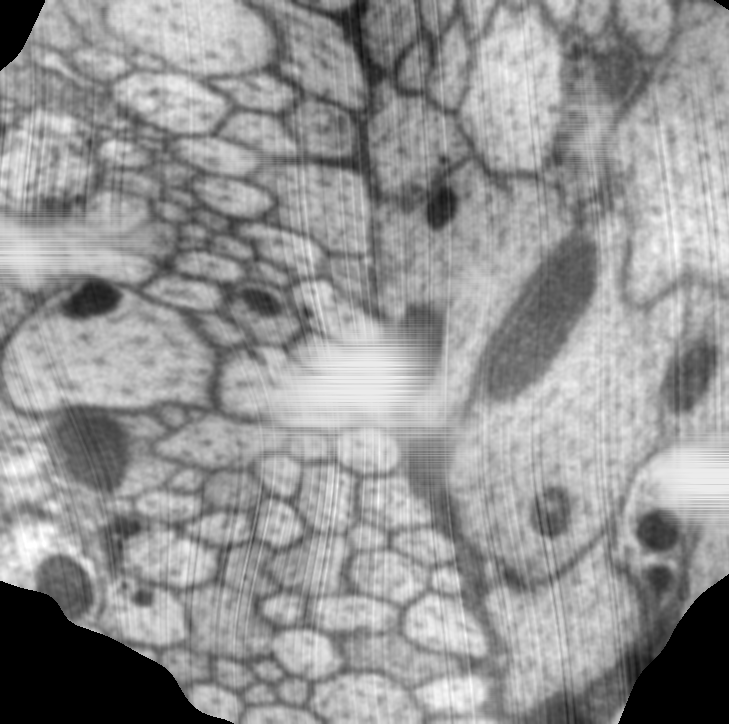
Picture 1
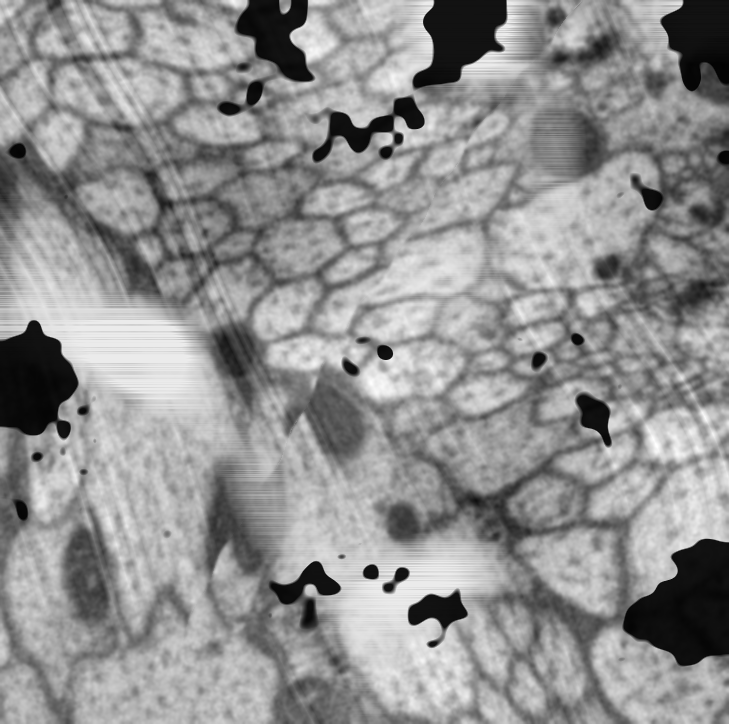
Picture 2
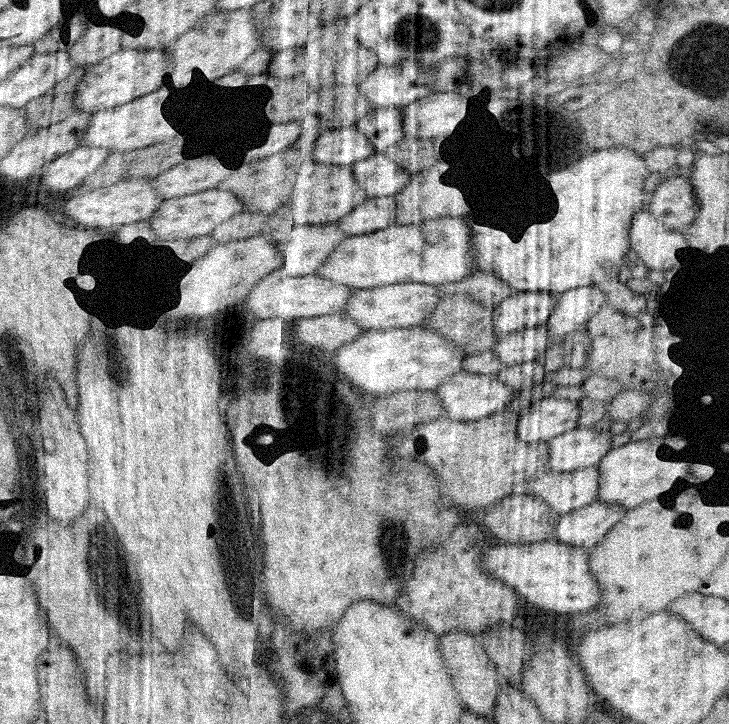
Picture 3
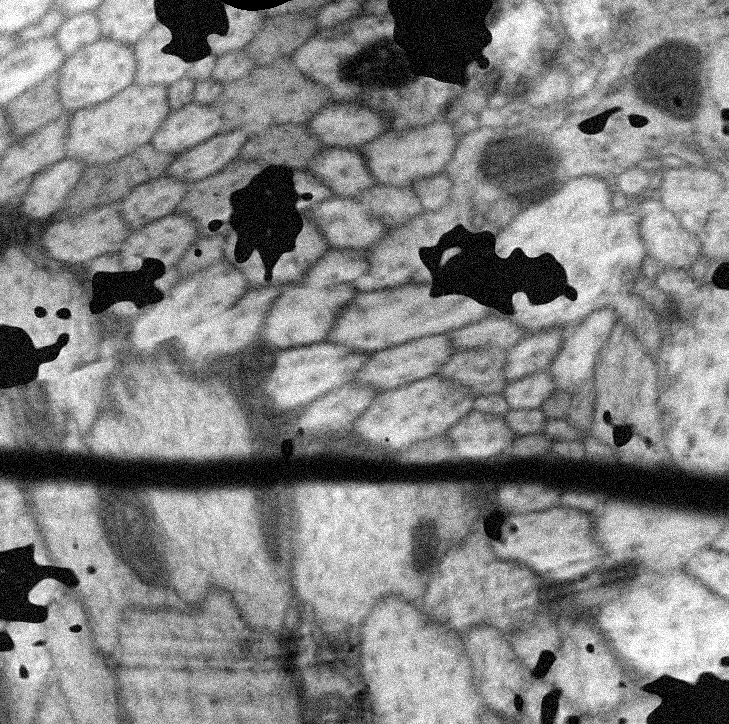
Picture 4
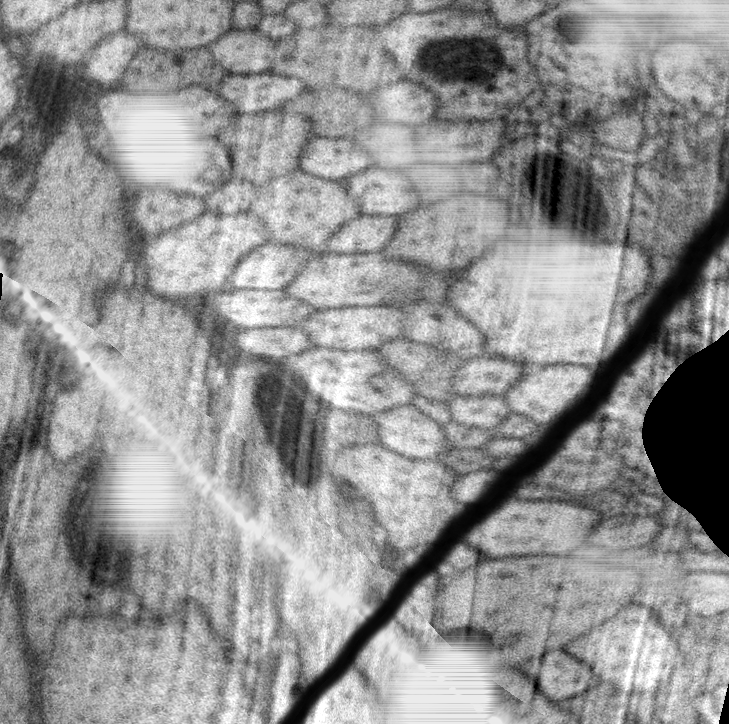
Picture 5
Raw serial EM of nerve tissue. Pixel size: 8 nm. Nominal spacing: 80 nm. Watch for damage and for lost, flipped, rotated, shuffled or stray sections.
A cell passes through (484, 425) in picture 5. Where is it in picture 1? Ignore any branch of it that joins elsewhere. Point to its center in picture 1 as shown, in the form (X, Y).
(220, 269)

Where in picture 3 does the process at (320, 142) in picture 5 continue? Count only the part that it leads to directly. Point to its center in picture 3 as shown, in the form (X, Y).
(339, 147)

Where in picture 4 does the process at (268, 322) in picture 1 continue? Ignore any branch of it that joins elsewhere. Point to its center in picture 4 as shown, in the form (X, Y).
(484, 371)

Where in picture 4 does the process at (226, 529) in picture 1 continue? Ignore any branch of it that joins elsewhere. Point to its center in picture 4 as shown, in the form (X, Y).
(343, 171)

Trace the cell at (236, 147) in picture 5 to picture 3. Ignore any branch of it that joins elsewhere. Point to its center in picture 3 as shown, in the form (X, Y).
(265, 184)

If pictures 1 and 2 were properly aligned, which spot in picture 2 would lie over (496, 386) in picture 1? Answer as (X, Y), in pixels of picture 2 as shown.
(229, 450)

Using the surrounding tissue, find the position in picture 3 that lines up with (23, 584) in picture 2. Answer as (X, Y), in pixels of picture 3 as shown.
(48, 563)

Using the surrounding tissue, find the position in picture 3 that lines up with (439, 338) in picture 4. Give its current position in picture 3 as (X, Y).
(409, 288)

